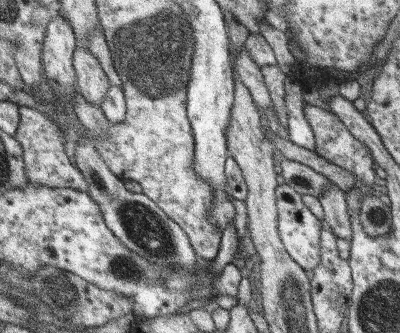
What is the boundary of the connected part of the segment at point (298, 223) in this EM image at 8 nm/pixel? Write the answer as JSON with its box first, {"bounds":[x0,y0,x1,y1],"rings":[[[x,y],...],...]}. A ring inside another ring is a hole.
{"bounds":[277,184,321,269],"rings":[[[286,184],[278,185],[277,196],[277,229],[280,240],[287,253],[297,265],[303,269],[315,269],[321,260],[321,225],[303,205],[301,195]]]}

